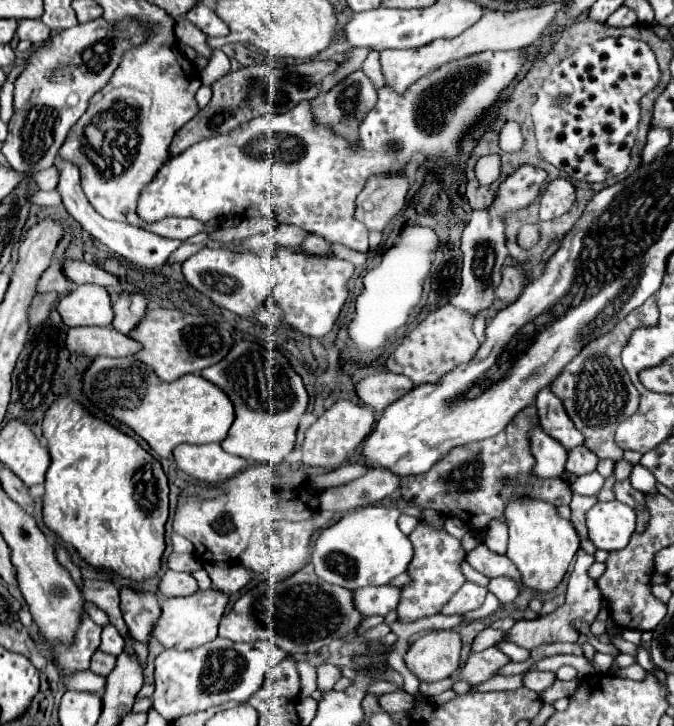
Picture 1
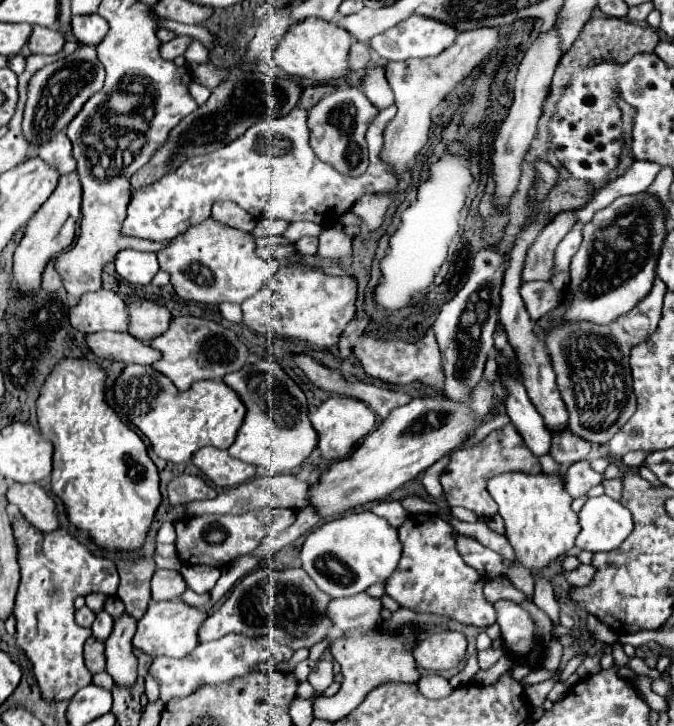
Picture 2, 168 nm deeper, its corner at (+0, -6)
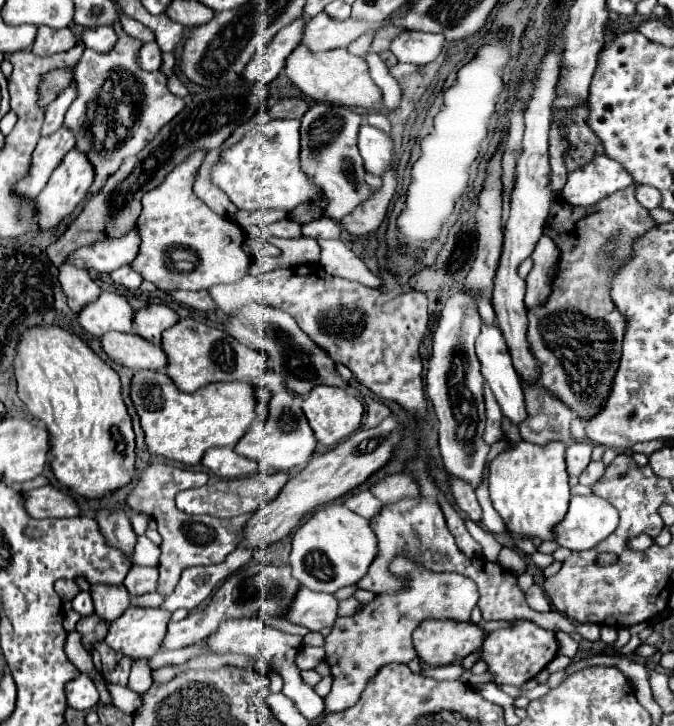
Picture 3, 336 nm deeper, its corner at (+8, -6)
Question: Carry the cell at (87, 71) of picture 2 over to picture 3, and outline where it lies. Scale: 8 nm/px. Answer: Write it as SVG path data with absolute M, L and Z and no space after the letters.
M75 68L49 70L49 74L45 74L45 78L41 78L37 106L41 106L45 110L45 106L49 106L49 102L53 102L53 98L57 98L57 94L61 90L65 90L65 86L69 86L69 82L75 82Z

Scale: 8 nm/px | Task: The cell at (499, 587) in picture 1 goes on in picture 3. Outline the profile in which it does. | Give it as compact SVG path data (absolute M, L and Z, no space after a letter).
M513 620L513 626L499 628L491 632L483 642L483 660L489 666L489 672L495 676L495 684L511 684L521 686L527 680L535 678L557 654L555 634L539 628L529 620Z

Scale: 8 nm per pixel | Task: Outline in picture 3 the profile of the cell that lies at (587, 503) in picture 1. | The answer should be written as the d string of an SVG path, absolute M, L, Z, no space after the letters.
M573 442L567 448L567 472L569 476L581 476L585 466L591 462L593 446L589 442Z

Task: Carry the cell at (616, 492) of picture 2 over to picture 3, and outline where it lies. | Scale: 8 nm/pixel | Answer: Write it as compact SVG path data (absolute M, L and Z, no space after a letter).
M591 462L585 472L579 476L579 484L583 486L593 486L595 482L599 482L599 478L603 478L605 474L605 464L603 462Z

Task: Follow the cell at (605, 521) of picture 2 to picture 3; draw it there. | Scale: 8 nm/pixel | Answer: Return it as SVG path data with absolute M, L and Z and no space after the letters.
M571 496L569 512L557 526L557 542L569 550L589 550L603 542L617 528L619 514L603 498Z

